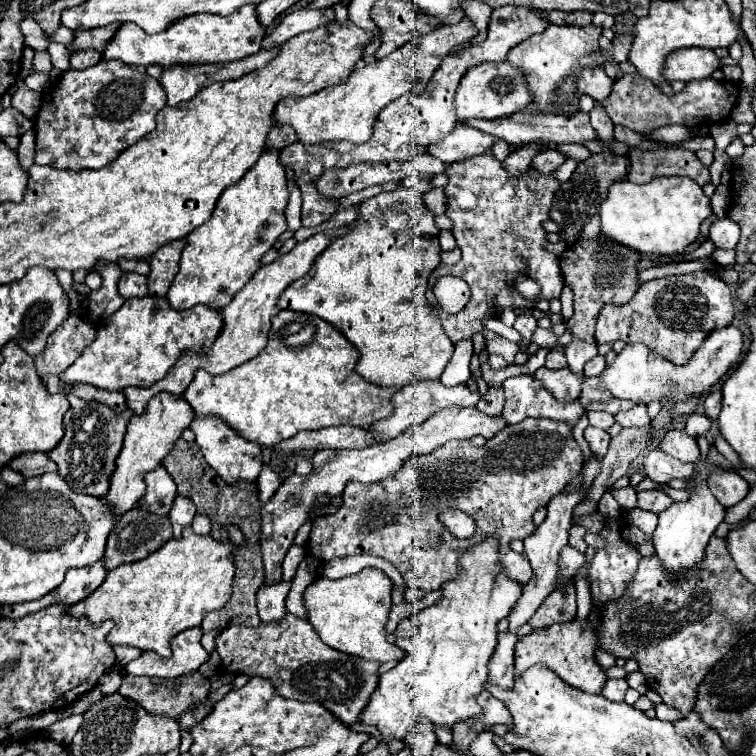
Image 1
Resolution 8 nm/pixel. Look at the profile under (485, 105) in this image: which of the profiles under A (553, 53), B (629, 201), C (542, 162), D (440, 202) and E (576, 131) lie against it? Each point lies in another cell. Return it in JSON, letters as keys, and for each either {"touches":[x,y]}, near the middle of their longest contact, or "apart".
{"A":{"touches":[524,78]},"B":"apart","C":"apart","D":"apart","E":{"touches":[493,119]}}

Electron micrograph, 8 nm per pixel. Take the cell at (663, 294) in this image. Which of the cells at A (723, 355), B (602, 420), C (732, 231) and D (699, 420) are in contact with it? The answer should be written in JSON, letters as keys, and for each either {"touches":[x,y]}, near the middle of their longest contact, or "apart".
{"A":{"touches":[669,359]},"B":"apart","C":"apart","D":"apart"}

